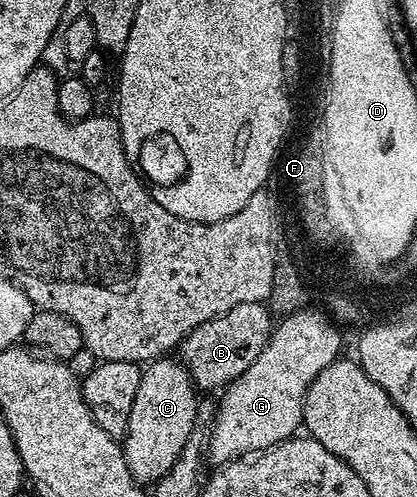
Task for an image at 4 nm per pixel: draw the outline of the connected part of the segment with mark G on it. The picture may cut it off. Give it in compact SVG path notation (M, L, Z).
M298 308L294 316L284 319L281 330L270 336L260 356L256 356L256 360L245 372L225 387L226 395L223 396L222 403L217 403L213 423L208 430L208 454L211 459L215 458L215 463L225 464L268 450L299 433L302 414L292 412L302 412L304 400L300 400L300 394L306 394L302 391L302 384L311 385L312 380L316 380L316 376L320 376L320 372L328 368L328 364L339 361L341 354L338 353L342 350L342 334L337 330L338 326L329 318L330 323L325 318L327 315L319 310Z

